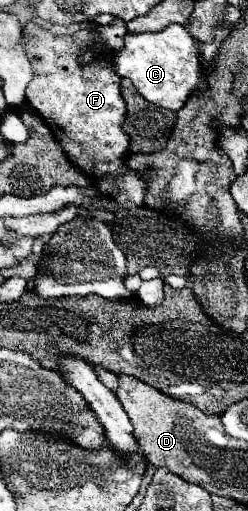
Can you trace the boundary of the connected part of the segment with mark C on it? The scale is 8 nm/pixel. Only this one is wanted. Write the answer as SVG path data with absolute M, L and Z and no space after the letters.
M170 24L166 30L160 32L144 32L144 34L126 34L124 48L112 56L114 70L122 76L132 80L134 88L146 98L148 102L178 112L186 100L206 90L206 78L200 66L200 44L184 26Z

